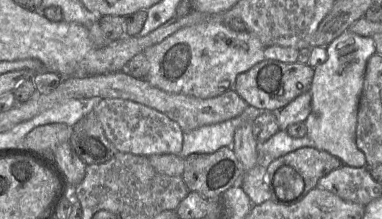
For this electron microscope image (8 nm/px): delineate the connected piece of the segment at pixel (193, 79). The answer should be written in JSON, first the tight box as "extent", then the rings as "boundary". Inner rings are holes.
{"extent":[143,21,265,98],"boundary":[[[218,21],[179,29],[143,53],[149,62],[145,80],[166,92],[213,98],[234,90],[236,77],[265,59],[265,46],[248,31],[233,30]]]}

